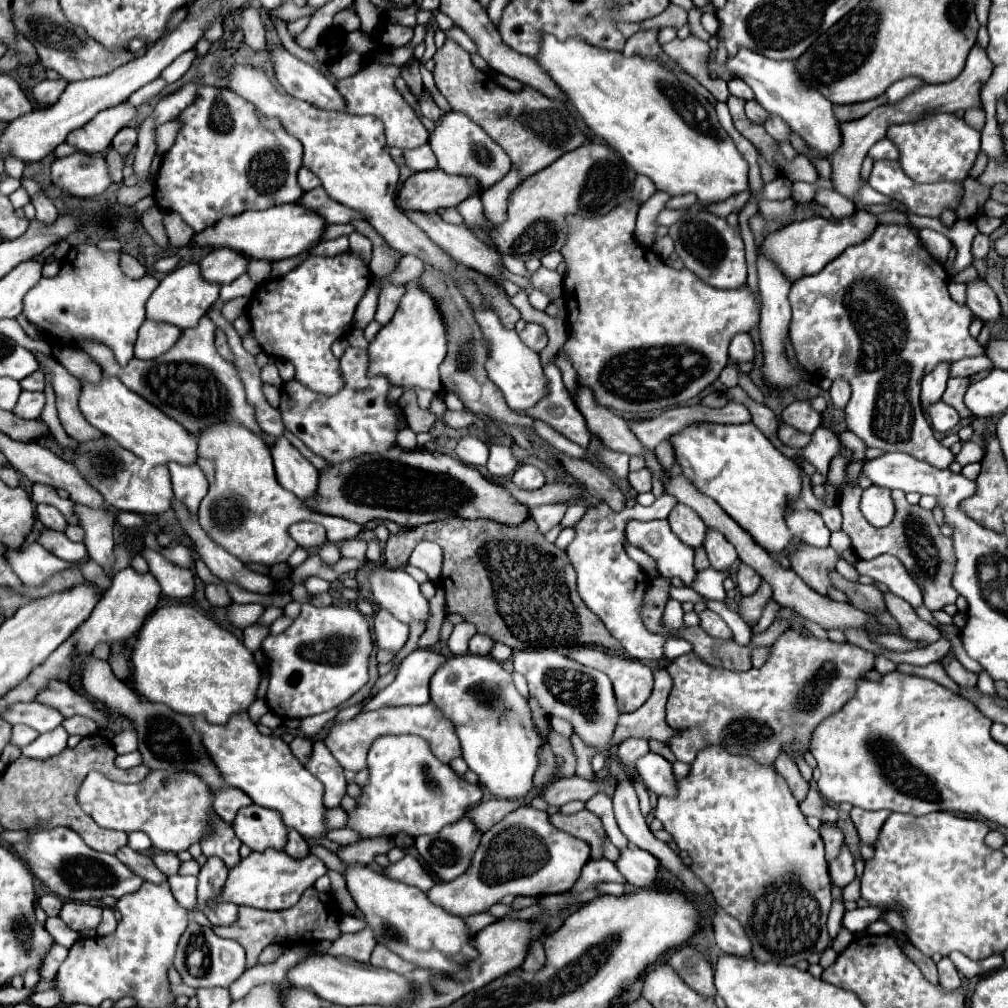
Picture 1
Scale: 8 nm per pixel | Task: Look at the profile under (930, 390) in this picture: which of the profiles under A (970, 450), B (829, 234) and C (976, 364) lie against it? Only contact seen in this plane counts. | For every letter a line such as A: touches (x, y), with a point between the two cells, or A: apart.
A: apart
B: apart
C: touches (947, 370)

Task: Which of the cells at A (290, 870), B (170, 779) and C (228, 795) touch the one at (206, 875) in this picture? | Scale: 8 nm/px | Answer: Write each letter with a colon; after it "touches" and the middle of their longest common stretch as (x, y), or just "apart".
A: touches (220, 888)
B: apart
C: apart

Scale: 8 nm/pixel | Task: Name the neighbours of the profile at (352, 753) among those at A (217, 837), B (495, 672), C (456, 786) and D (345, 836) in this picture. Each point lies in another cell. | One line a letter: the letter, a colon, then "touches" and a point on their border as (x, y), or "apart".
A: apart
B: touches (451, 724)
C: touches (406, 734)
D: apart

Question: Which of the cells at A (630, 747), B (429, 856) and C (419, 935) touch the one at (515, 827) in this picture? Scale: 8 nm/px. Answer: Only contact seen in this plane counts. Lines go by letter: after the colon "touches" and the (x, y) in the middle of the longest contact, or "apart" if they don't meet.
A: apart
B: touches (468, 866)
C: touches (441, 906)

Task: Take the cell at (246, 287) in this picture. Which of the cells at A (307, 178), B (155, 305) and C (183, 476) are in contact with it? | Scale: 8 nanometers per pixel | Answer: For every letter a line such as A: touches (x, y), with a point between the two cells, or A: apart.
A: apart
B: touches (219, 294)
C: apart

